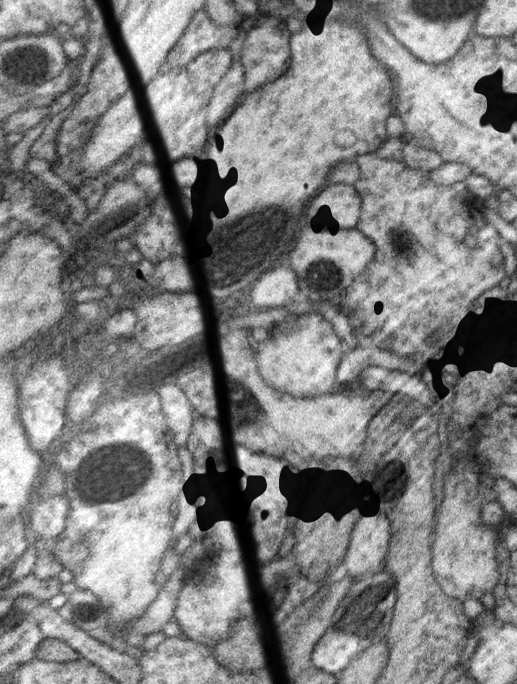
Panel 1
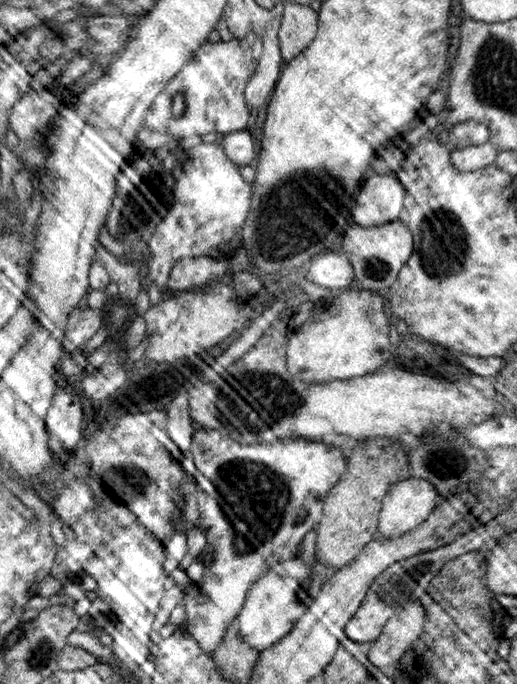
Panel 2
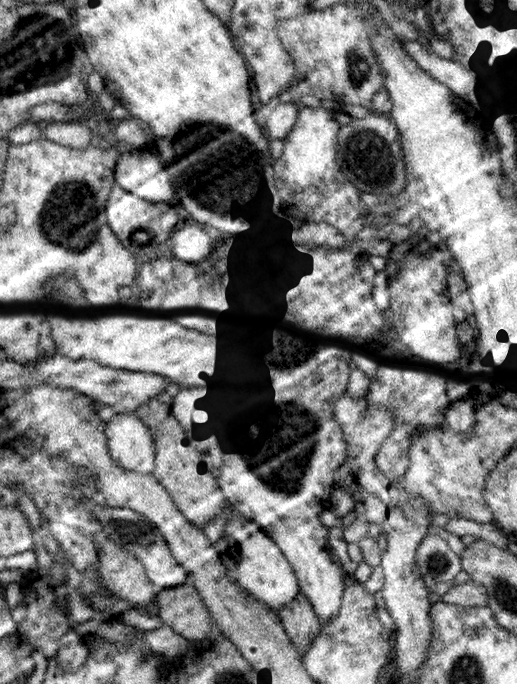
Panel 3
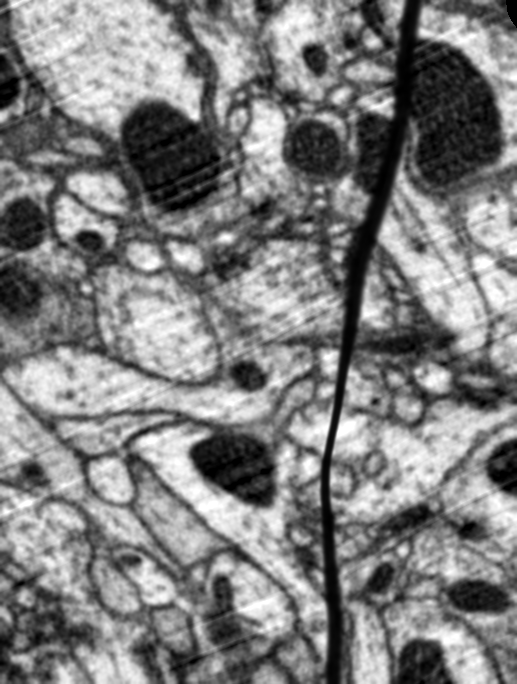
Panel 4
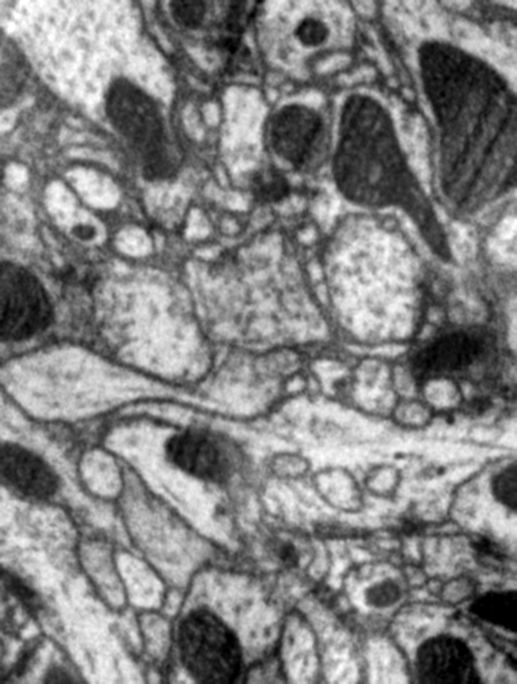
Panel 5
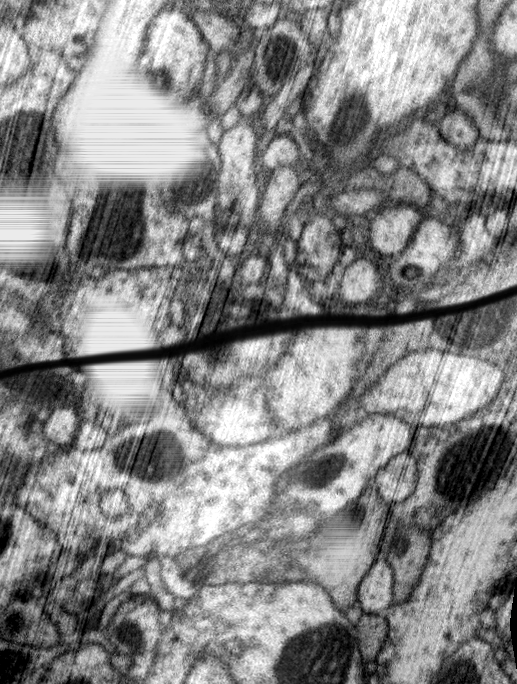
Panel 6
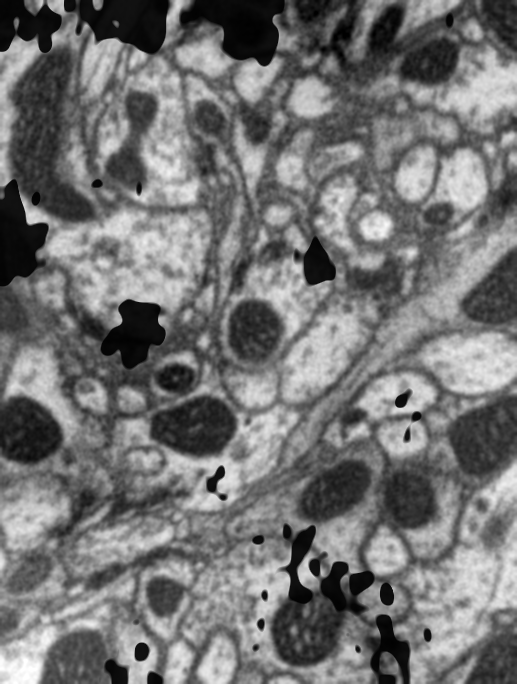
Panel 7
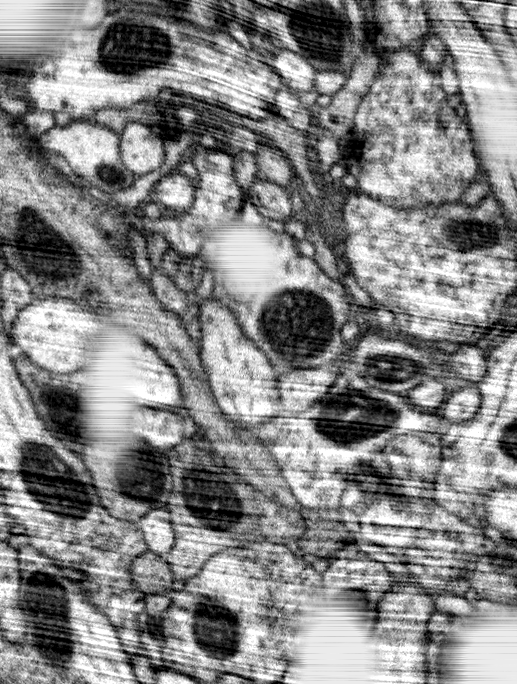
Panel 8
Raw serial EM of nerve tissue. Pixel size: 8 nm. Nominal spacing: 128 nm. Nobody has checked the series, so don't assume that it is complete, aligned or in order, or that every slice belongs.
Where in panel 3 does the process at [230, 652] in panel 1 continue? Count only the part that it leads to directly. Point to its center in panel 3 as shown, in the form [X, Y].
[302, 625]

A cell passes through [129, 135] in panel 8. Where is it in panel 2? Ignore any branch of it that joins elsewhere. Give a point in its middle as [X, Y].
[381, 199]

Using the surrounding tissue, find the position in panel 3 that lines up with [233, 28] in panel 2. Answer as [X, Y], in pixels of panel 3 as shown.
[298, 0]

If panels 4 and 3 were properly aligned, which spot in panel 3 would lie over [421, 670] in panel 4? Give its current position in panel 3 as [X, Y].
[466, 673]

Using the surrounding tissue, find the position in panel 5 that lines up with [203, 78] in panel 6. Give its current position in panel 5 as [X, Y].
[271, 23]

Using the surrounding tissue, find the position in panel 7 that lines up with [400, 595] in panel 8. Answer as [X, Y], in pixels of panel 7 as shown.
[129, 594]

